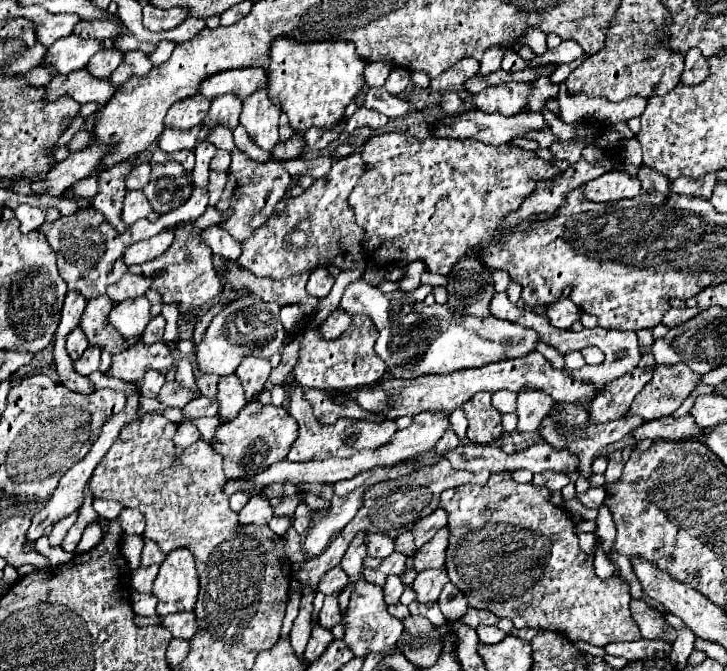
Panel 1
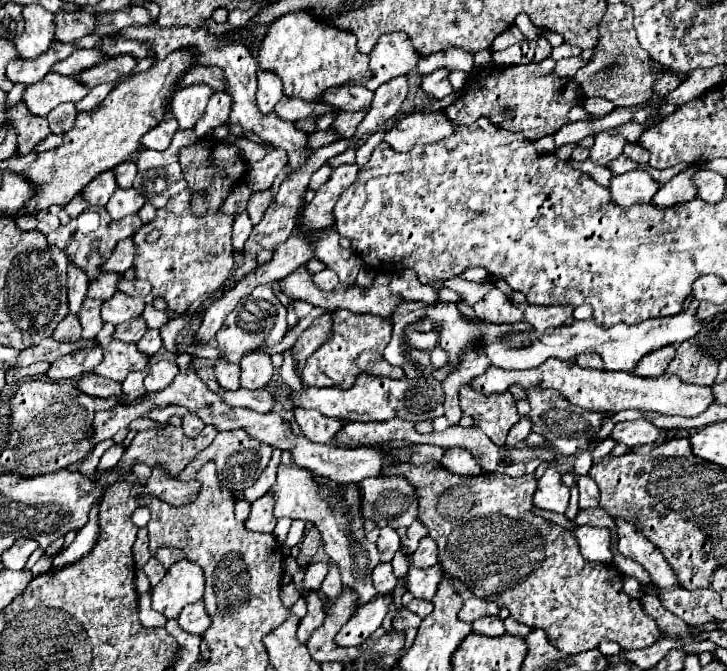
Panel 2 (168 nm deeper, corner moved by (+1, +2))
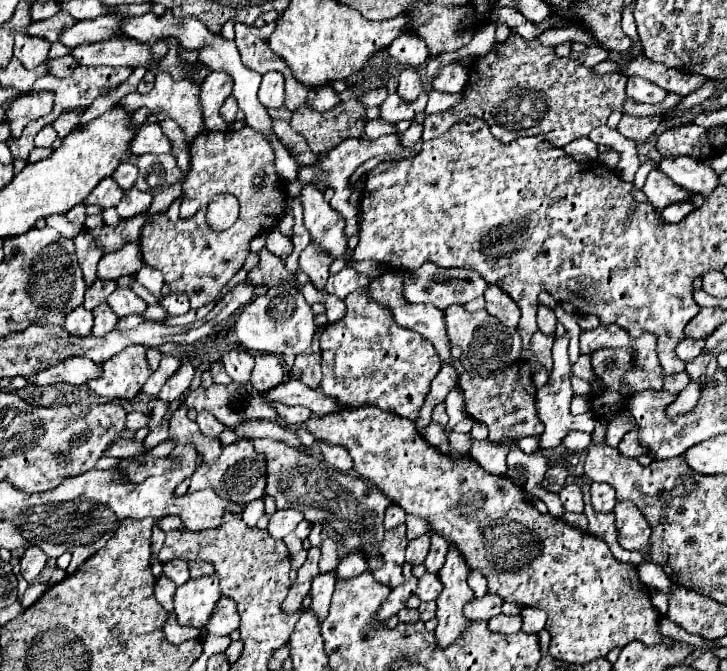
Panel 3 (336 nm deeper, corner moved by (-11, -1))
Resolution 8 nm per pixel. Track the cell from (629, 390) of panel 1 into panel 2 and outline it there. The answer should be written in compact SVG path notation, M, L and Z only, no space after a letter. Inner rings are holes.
M664 346L664 348L658 348L656 352L650 352L648 356L644 356L644 360L640 360L640 364L636 366L634 376L644 376L644 378L662 376L666 366L674 358L674 354L676 354L674 346Z

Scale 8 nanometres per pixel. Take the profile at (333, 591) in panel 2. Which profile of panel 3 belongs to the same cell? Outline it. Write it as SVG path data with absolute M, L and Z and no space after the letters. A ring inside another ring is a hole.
M348 551L338 569L336 569L336 575L340 579L352 579L352 577L358 577L360 573L364 573L368 569L368 559L364 559L364 555L360 555L360 551Z

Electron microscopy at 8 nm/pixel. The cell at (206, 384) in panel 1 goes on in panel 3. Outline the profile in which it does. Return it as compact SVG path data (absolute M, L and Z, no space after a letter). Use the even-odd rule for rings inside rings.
M216 361L214 365L212 365L212 369L210 369L210 375L212 375L212 379L214 379L214 383L220 383L220 385L228 385L232 379L230 379L230 375L224 371L224 365L220 363L220 361Z

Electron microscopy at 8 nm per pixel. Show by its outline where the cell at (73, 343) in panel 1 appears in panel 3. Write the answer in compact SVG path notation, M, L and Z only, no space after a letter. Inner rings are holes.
M82 305L76 311L70 311L64 319L64 327L70 335L90 335L92 333L92 313Z

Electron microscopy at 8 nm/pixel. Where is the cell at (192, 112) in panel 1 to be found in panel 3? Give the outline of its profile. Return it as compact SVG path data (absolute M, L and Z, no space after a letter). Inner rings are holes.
M210 71L208 79L202 83L202 93L200 93L200 103L202 103L202 115L204 115L204 125L210 131L226 131L224 119L220 119L218 109L222 107L224 99L232 93L232 79L224 75L222 71Z

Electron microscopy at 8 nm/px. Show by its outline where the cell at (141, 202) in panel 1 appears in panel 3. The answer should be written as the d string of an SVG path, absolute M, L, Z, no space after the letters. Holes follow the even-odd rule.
M136 187L124 191L120 203L116 205L116 211L122 219L130 219L130 217L136 217L140 213L146 213L148 207L152 203L152 195L144 193L144 191L138 191Z

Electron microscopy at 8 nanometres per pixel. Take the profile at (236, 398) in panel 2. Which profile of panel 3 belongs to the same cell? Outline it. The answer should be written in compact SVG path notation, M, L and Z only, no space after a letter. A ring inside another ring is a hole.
M272 403L272 407L288 423L302 423L302 421L312 417L312 411L308 411L306 407L288 407L288 405L282 405L282 403Z

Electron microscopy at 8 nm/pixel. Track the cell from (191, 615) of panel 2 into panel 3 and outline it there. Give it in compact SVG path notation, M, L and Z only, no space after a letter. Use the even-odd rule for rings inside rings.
M222 597L220 603L216 605L216 615L210 617L208 625L204 627L208 635L230 635L240 627L240 615L236 611L236 603L232 599Z

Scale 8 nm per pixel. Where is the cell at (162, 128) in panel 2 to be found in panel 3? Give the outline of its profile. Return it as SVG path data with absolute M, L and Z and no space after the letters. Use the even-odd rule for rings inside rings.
M144 123L132 143L130 143L130 153L132 155L142 155L142 153L170 153L172 145L168 137L162 133L158 123Z

